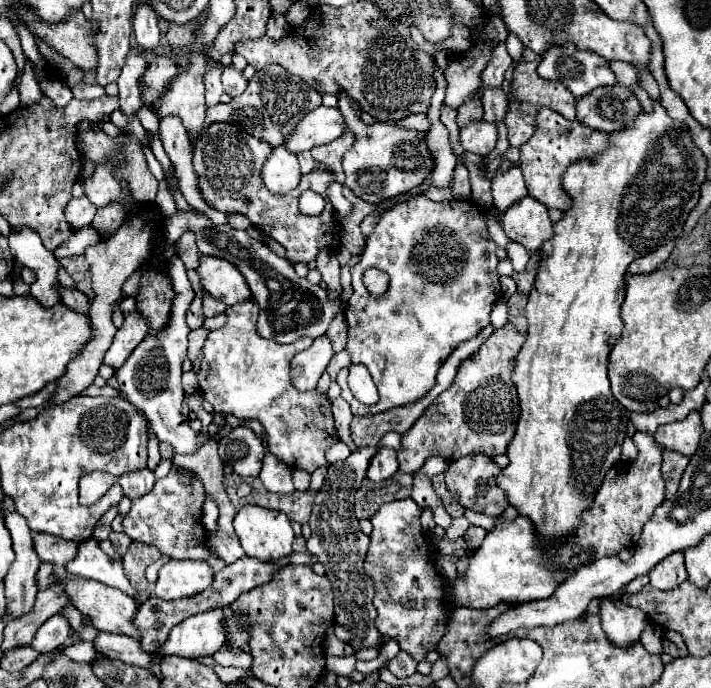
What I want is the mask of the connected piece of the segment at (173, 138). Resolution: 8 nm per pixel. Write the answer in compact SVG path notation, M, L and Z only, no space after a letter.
M168 115L160 121L160 139L162 139L162 145L164 145L168 157L174 165L176 179L180 181L180 191L182 191L184 199L194 209L208 215L214 224L227 223L227 217L224 213L206 205L206 201L202 199L202 193L198 189L198 177L196 177L194 167L192 167L192 145L190 145L190 139L186 135L186 129L184 129L180 117Z

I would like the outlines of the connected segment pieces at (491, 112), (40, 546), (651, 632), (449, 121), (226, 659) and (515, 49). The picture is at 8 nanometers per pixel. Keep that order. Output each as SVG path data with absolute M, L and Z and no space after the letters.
M500 87L498 89L484 89L482 103L484 103L484 121L496 123L496 121L504 119L506 109L508 109L508 97Z
M34 533L32 539L40 561L54 565L54 569L64 569L78 549L76 541L60 541L60 537L48 537L46 533Z
M648 625L644 629L644 633L640 635L640 641L644 643L644 647L650 651L650 653L660 653L662 651L662 633L658 627L652 627Z
M442 105L440 108L440 120L444 125L446 125L447 129L450 133L450 144L454 151L455 145L458 143L458 127L456 123L456 109L452 109L452 107L446 107L446 105Z
M222 647L218 653L212 655L212 659L224 667L240 667L240 669L250 669L252 665L252 657L246 651L240 653L228 653L226 647Z
M510 33L510 35L508 35L506 47L508 47L508 53L512 55L514 63L518 63L518 61L520 61L520 57L522 57L522 51L524 51L524 47L520 45L520 39L518 39L514 33Z

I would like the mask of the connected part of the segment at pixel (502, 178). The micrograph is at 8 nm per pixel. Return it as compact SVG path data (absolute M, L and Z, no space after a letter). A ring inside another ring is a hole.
M510 167L506 171L496 171L492 179L492 195L494 207L498 211L506 211L514 201L520 201L528 195L520 167Z

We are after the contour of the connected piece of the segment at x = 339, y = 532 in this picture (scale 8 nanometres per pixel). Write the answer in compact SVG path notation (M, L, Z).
M386 433L376 447L360 447L354 449L352 455L344 461L336 461L328 467L326 481L322 489L318 491L314 503L312 503L312 515L308 525L312 527L312 535L306 541L308 551L318 557L318 561L324 565L328 579L332 581L334 589L334 605L336 605L336 623L342 625L344 629L350 631L350 641L348 645L354 647L354 651L366 649L366 647L378 647L380 633L374 625L376 619L376 609L372 605L374 597L374 585L364 573L364 557L368 551L370 537L360 531L358 519L352 509L354 493L360 489L362 481L366 479L366 469L370 465L370 459L382 449L382 447L392 447L400 449L400 435L398 433Z

